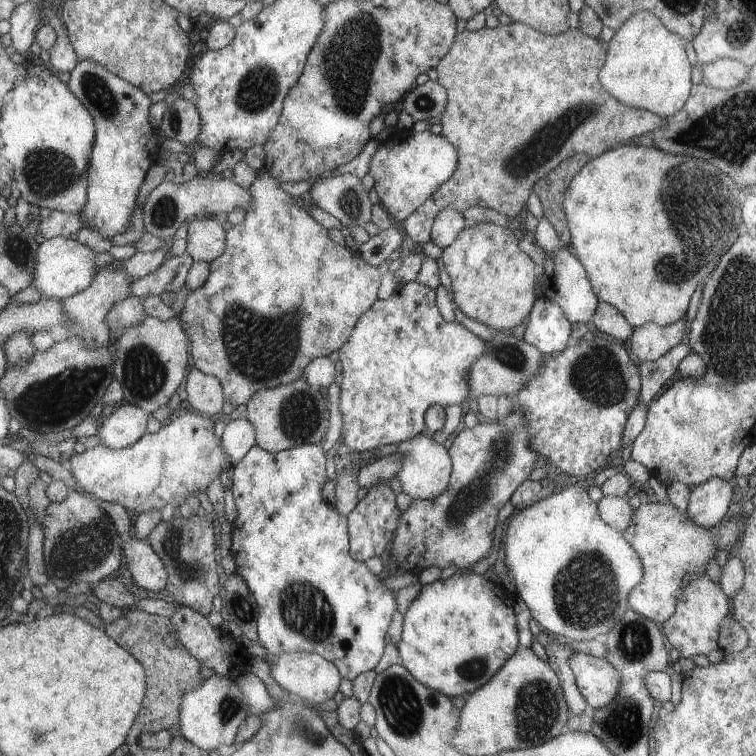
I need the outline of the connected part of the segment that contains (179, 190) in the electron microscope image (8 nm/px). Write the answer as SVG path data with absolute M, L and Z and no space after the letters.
M195 176L192 180L182 184L176 184L174 181L162 181L145 198L145 204L141 208L143 226L148 234L161 239L171 238L186 218L201 218L203 216L214 218L219 212L227 214L237 208L245 211L251 202L252 197L248 190L234 184L230 179L209 180L209 178Z

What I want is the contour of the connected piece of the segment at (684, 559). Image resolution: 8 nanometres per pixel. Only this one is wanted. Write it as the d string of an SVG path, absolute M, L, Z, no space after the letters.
M646 499L633 508L628 527L621 534L640 558L643 575L640 583L628 593L628 609L657 625L669 619L675 611L676 594L686 579L705 573L704 565L710 558L715 560L717 549L732 552L733 546L738 543L742 529L739 518L724 521L709 529L697 527L671 504L659 505Z

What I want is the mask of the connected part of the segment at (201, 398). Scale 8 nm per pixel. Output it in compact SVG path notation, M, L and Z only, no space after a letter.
M191 367L185 380L186 404L199 414L217 416L224 403L220 383L210 375Z

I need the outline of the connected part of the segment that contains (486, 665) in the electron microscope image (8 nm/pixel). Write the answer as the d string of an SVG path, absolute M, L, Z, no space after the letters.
M470 572L453 574L445 580L435 580L432 584L420 587L417 597L403 614L401 640L396 644L401 665L420 684L449 697L465 697L476 691L490 679L517 652L517 624L515 612L505 602L507 592L499 584Z

